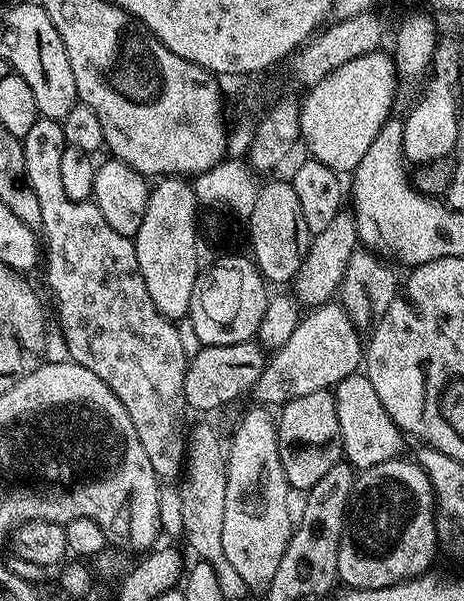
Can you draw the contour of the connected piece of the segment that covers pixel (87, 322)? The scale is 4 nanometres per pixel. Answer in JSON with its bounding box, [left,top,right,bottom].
[21,117,189,484]

